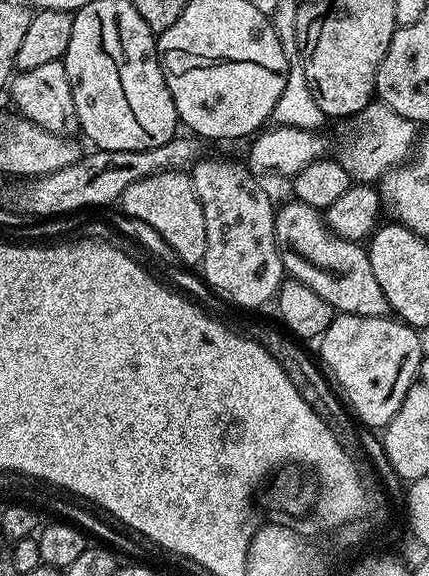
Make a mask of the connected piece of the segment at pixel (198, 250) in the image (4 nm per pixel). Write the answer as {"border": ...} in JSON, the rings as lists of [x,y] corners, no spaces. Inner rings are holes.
{"border":[[[166,169],[163,173],[137,179],[137,183],[124,191],[122,205],[124,214],[149,223],[169,245],[174,256],[187,264],[185,266],[195,267],[202,262],[205,255],[205,211],[201,211],[201,199],[197,199],[197,191],[186,172]]]}

